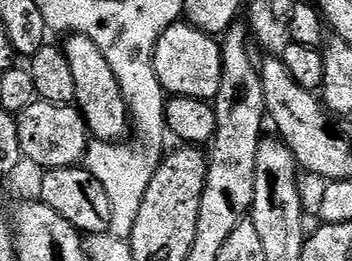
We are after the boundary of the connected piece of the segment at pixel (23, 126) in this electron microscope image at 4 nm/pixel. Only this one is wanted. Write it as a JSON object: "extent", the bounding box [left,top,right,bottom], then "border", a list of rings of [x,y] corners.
{"extent":[16,98,90,170],"border":[[[37,98],[16,116],[18,146],[25,161],[37,164],[40,170],[74,168],[88,152],[90,133],[79,108],[67,104],[51,104]]]}

